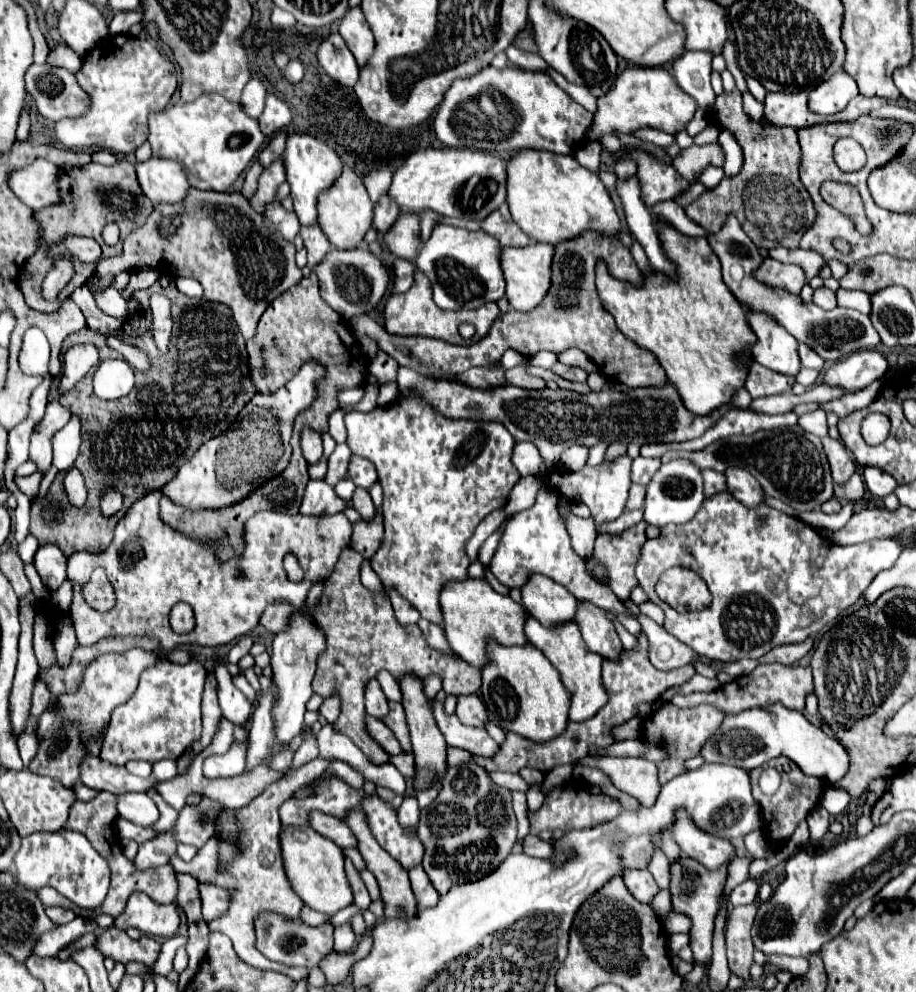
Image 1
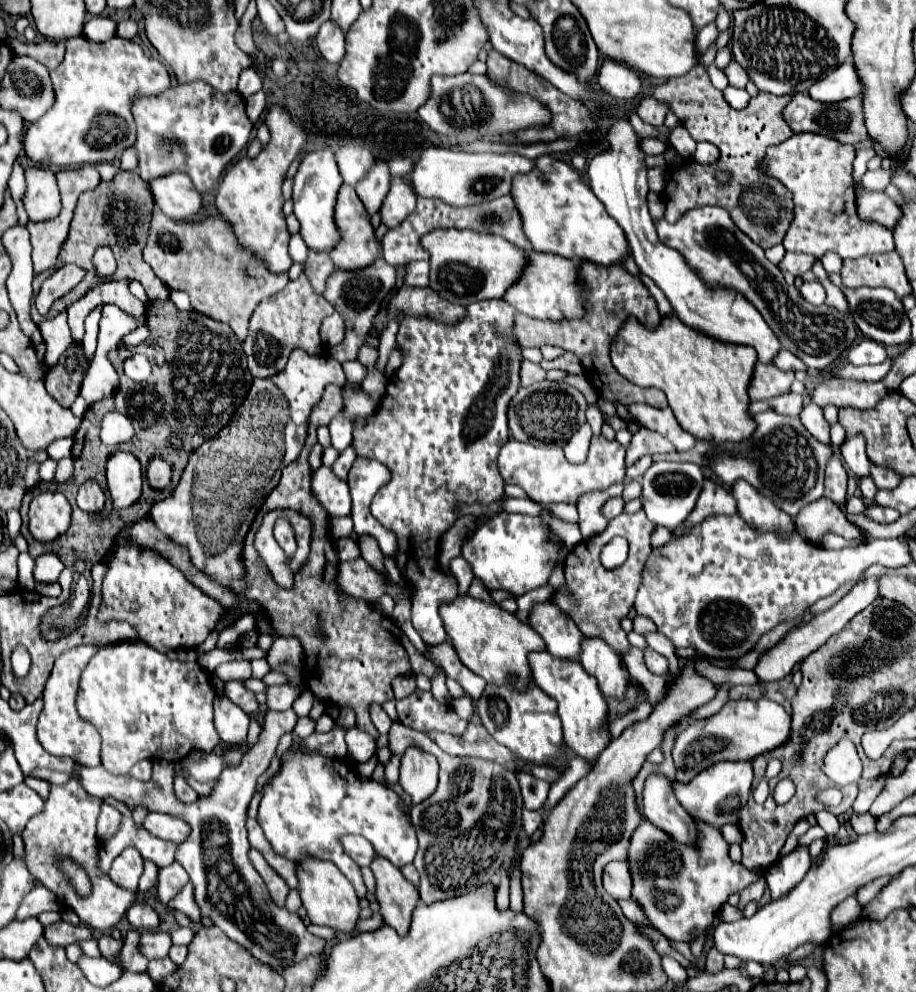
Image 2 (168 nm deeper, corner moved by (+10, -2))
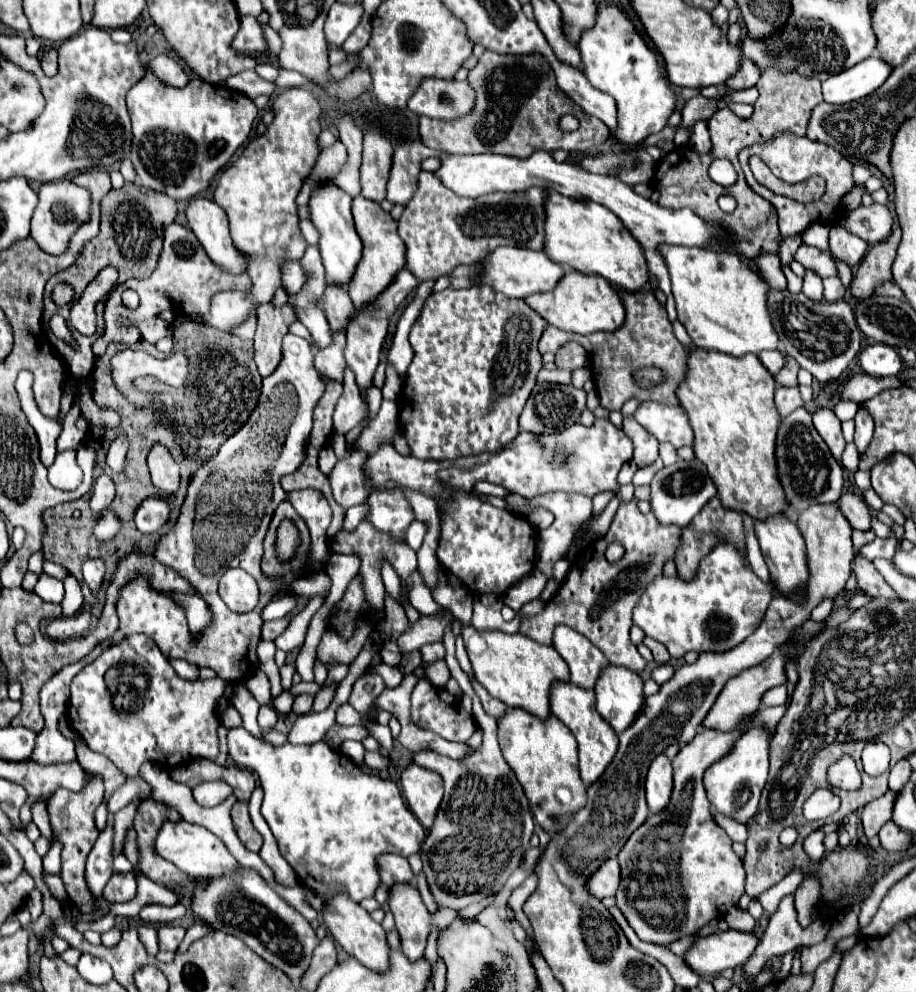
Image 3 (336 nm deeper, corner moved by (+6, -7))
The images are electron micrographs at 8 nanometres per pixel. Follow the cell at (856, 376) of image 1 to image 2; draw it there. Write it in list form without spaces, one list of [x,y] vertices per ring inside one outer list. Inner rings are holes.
[[[861,340],[855,346],[851,346],[849,354],[847,354],[851,364],[881,364],[887,358],[885,346],[873,340]]]

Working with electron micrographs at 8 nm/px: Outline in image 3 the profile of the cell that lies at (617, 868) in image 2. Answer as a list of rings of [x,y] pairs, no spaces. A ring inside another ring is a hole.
[[[613,859],[613,861],[605,861],[599,867],[599,871],[591,877],[587,887],[589,887],[589,893],[593,893],[599,899],[615,897],[619,889],[619,881],[621,881],[621,869],[619,869],[617,859]]]

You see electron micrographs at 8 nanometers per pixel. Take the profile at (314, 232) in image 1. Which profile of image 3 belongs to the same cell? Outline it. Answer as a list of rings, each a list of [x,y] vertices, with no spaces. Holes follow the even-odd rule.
[[[325,285],[321,307],[325,311],[325,317],[333,329],[343,329],[351,315],[355,315],[355,307],[341,285]]]

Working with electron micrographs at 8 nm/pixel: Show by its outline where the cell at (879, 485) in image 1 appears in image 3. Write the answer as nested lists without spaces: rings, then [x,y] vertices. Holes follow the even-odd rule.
[[[859,409],[857,417],[855,417],[855,439],[853,439],[859,455],[865,453],[867,445],[871,443],[871,437],[873,437],[873,419],[869,417],[867,411]]]

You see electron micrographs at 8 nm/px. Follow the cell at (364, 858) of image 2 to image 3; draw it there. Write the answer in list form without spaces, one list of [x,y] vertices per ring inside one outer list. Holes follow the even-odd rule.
[[[391,853],[379,855],[377,869],[379,869],[381,883],[387,887],[391,887],[393,883],[411,883],[413,881],[411,867],[409,867],[407,859],[401,855],[391,855]]]

